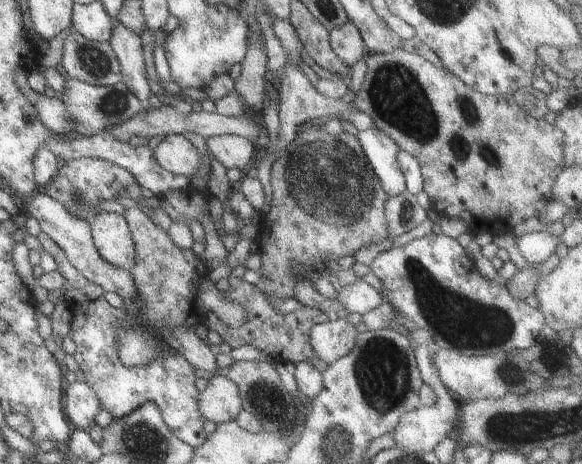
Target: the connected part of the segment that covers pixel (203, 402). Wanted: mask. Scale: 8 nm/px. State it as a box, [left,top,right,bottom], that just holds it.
[196,374,242,426]

